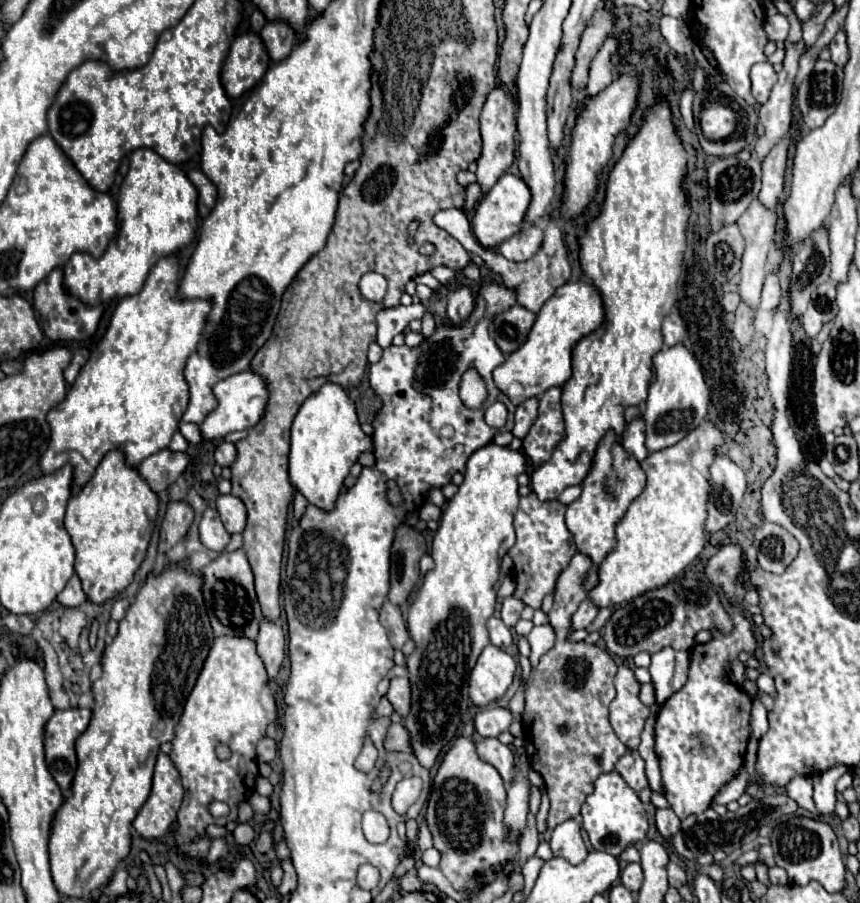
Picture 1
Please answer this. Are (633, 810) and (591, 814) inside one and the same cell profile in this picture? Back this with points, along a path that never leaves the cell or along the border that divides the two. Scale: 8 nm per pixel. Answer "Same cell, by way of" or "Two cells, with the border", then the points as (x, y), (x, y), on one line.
Same cell, by way of (613, 821)

